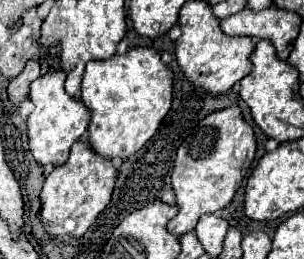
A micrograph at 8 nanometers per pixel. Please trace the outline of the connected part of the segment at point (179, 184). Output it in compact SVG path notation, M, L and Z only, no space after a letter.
M230 106L206 116L178 148L172 172L172 188L178 214L168 222L166 230L174 236L182 236L194 230L200 216L208 212L214 214L228 206L242 180L250 174L254 154L256 136L252 126L244 122L242 110L238 106Z

